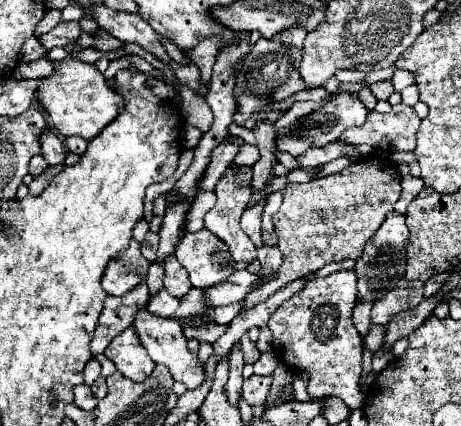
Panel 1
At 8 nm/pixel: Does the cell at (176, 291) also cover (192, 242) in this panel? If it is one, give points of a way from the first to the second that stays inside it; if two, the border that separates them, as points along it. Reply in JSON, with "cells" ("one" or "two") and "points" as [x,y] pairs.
{"cells":"two","points":[[174,255],[178,259],[178,262],[187,270],[190,286],[192,287]]}

